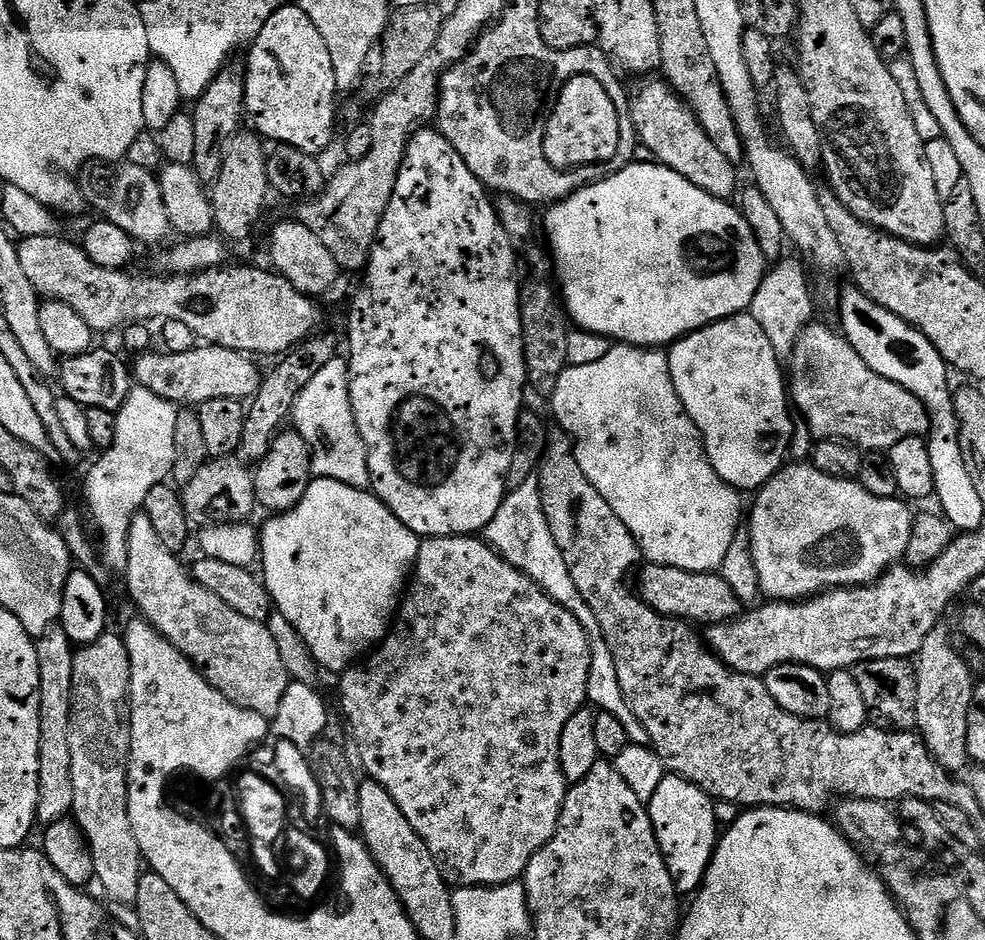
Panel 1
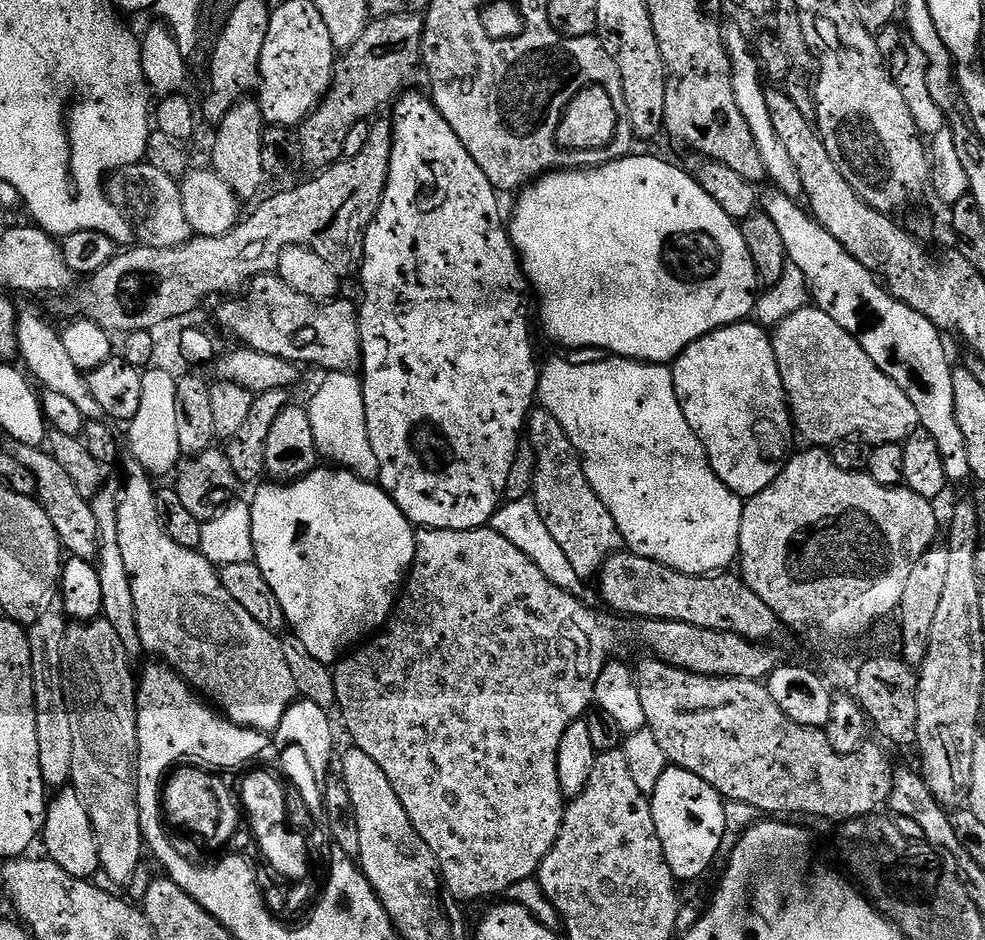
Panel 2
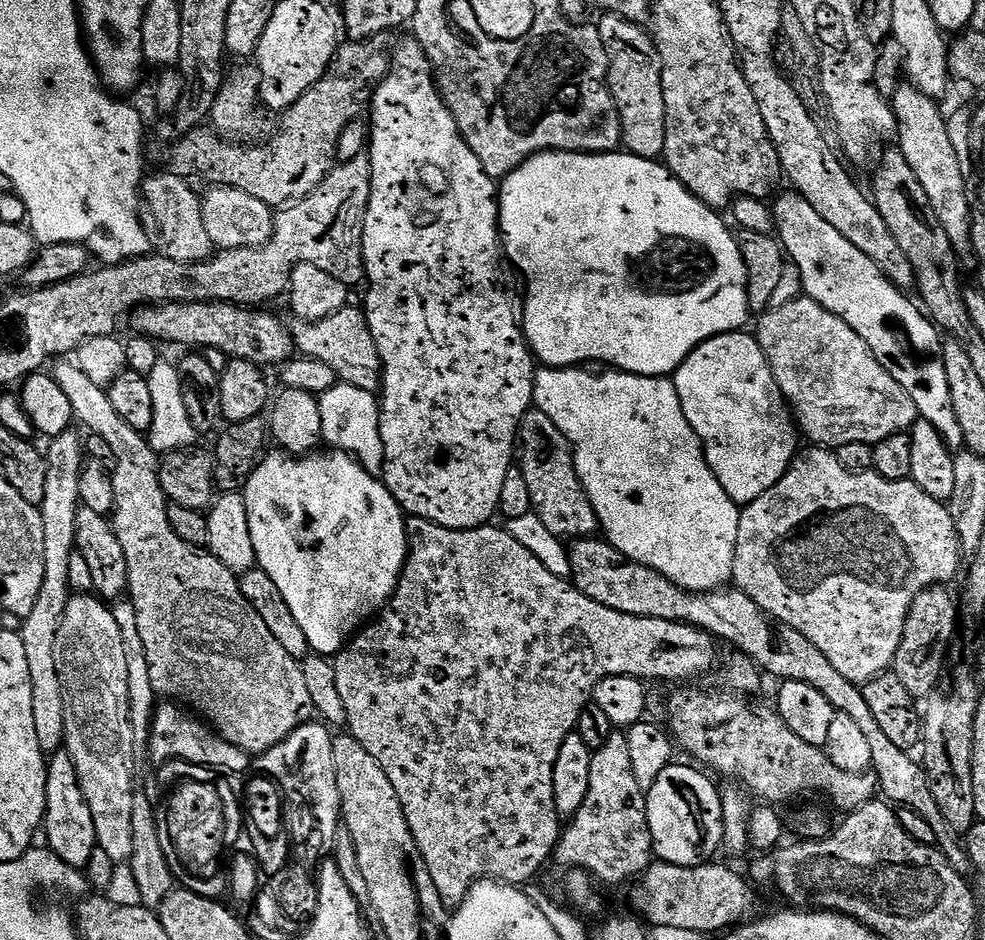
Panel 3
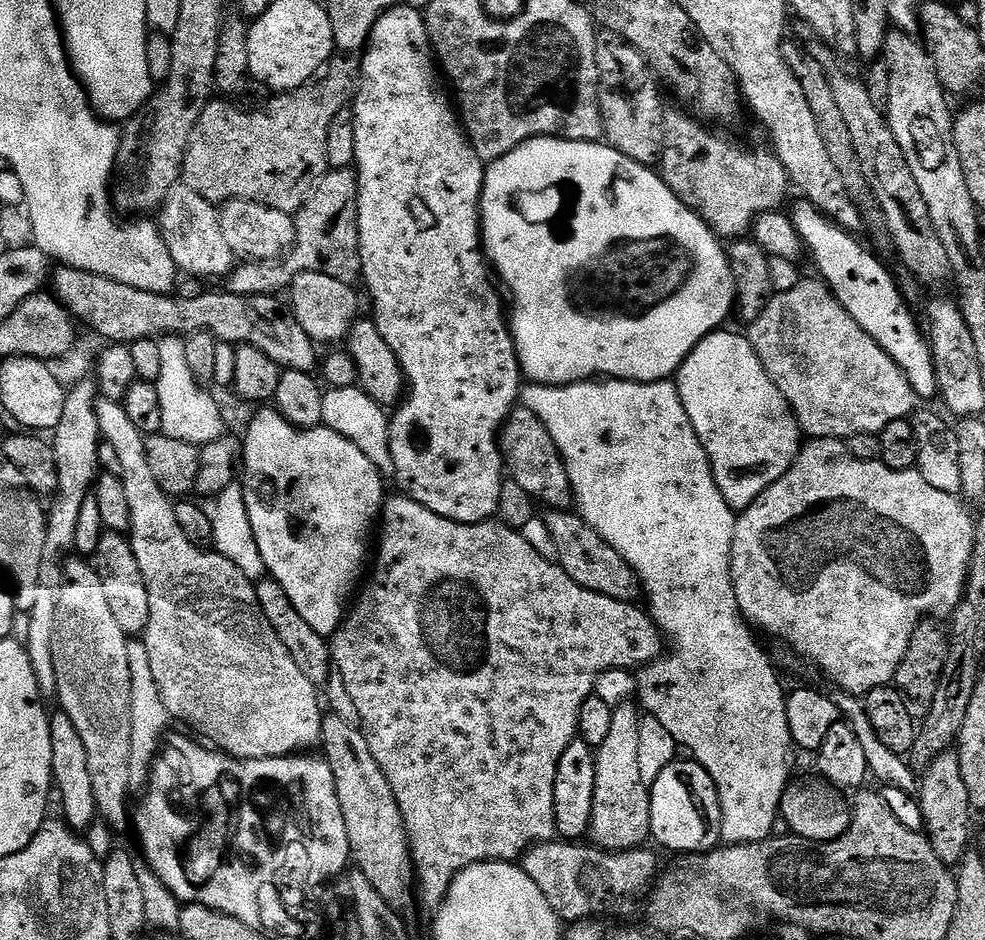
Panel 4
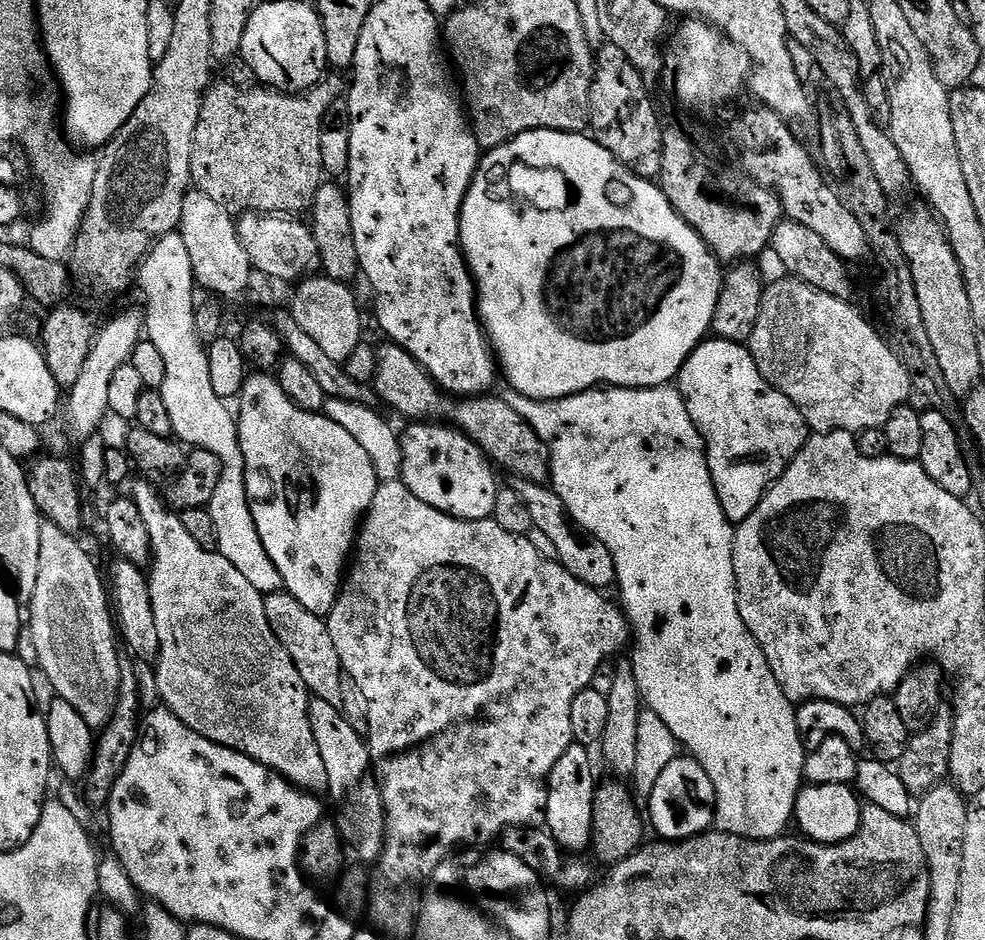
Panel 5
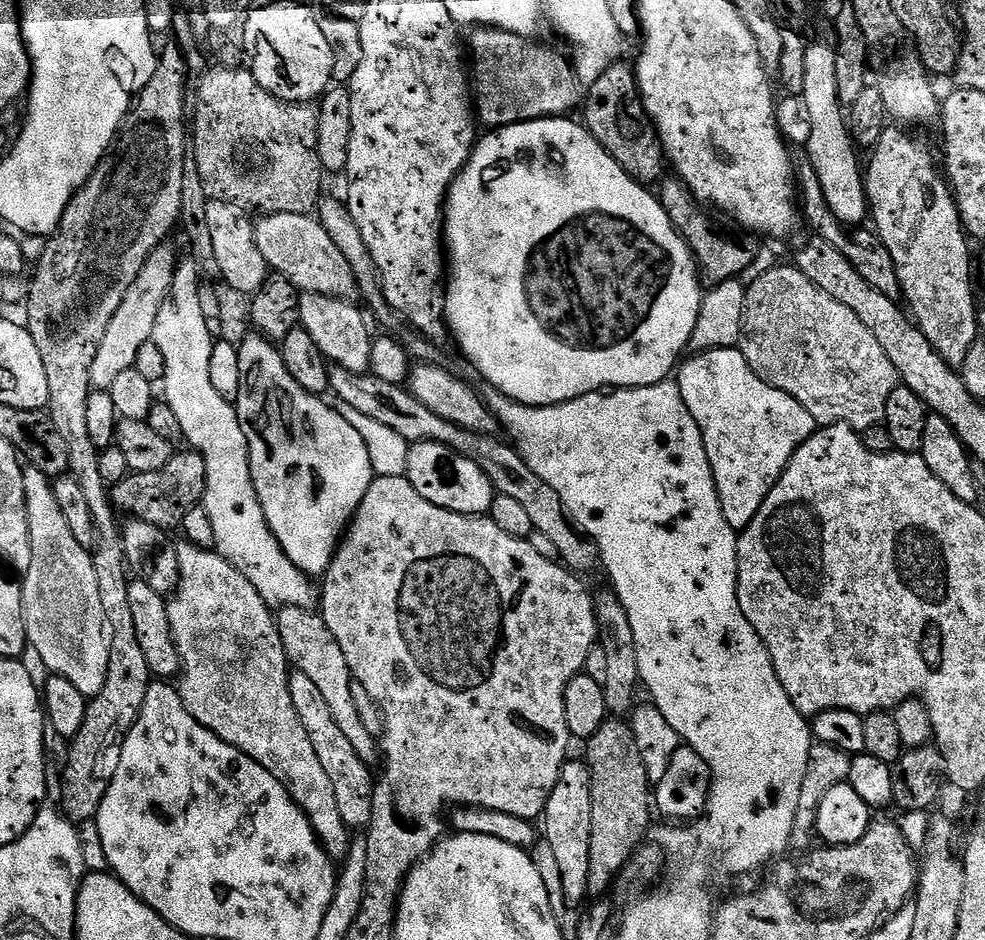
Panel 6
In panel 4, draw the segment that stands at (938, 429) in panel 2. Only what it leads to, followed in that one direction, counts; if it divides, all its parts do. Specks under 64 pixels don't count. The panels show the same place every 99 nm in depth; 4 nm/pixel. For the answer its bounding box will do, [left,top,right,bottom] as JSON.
[790,199,938,401]

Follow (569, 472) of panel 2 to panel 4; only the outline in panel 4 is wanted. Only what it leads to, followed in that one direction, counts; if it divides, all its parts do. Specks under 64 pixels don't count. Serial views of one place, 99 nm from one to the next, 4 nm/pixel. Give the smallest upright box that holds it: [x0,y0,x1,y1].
[498,406,573,510]

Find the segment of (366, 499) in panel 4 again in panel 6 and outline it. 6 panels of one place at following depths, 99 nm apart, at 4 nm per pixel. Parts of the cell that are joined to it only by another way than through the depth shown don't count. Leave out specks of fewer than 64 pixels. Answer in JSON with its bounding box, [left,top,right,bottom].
[234,334,374,578]

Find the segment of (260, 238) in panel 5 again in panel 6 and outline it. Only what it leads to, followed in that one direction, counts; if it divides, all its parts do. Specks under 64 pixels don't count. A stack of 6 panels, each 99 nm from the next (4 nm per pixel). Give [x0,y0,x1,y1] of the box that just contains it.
[255,214,358,301]

